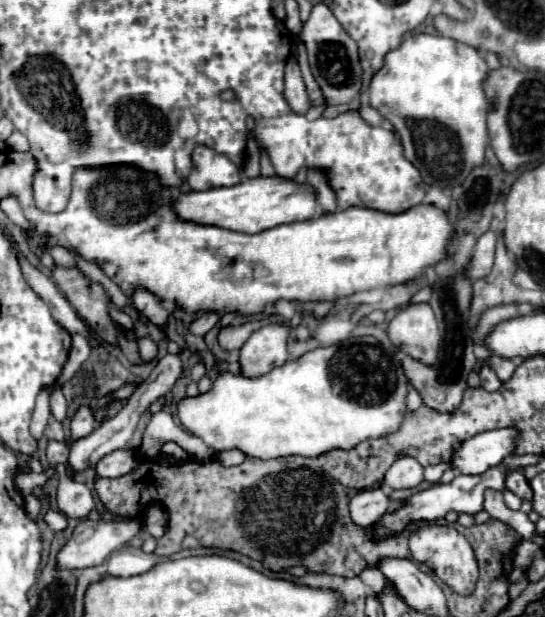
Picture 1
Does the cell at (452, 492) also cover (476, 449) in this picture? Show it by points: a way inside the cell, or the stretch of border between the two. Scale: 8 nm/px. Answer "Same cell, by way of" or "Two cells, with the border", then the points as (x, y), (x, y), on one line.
Two cells, with the border (458, 473), (464, 475), (481, 475), (482, 473), (485, 473), (488, 469), (491, 469), (492, 467), (497, 467), (498, 465), (502, 464)

